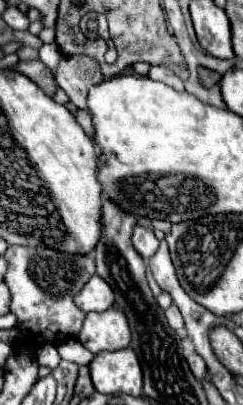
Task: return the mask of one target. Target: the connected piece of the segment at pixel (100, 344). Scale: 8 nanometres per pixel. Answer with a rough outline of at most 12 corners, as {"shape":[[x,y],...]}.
{"shape":[[118,308],[86,314],[76,336],[90,352],[130,344]]}

